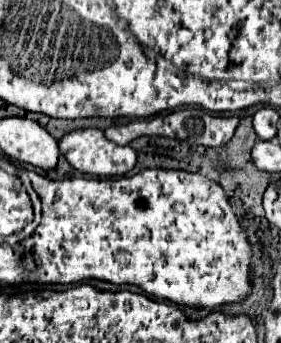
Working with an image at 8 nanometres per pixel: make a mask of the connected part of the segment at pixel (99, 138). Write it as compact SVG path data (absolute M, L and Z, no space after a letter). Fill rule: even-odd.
M77 129L69 131L59 139L59 149L65 155L65 159L71 163L81 173L87 175L103 175L103 177L113 177L113 175L125 175L135 167L137 153L127 145L121 147L117 143L111 143L101 129Z

